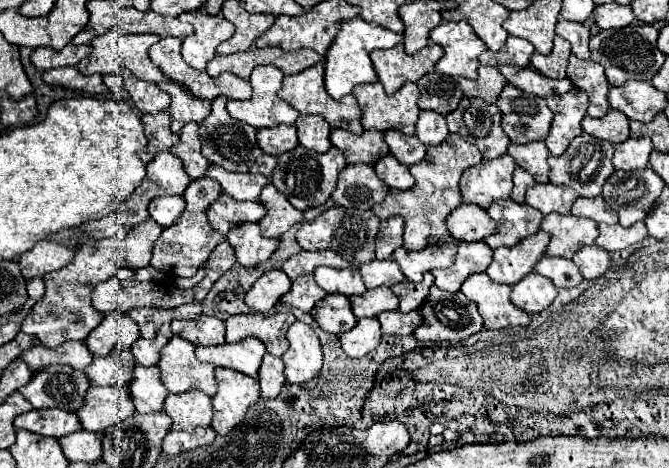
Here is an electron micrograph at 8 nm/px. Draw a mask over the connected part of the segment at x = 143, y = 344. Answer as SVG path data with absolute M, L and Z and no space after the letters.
M163 323L161 329L157 331L157 335L153 339L139 339L137 343L133 343L131 347L131 353L135 357L135 361L143 367L153 367L157 365L157 359L159 359L159 351L161 347L173 337L171 333L171 327L169 323Z

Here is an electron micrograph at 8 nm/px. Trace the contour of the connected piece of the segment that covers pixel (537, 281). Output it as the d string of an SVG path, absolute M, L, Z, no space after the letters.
M529 273L525 279L521 279L521 283L513 285L511 303L533 315L545 311L555 301L555 297L557 289L553 287L553 283L549 283L549 279L537 273Z

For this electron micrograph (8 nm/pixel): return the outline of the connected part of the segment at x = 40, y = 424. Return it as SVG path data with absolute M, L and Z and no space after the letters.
M31 409L27 413L17 415L13 423L17 429L27 429L31 433L39 433L55 439L61 439L69 433L83 429L75 413L67 413L61 409Z

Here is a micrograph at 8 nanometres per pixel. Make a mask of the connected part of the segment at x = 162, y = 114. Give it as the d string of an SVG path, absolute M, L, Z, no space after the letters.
M159 111L155 115L143 115L141 121L145 125L145 135L149 139L149 145L139 153L143 163L149 163L157 153L169 151L179 141L179 135L169 129L171 119L167 111Z

